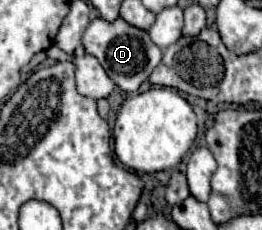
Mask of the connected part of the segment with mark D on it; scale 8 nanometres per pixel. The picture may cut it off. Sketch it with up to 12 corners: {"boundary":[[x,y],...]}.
{"boundary":[[120,17],[82,35],[86,53],[128,93],[148,79],[162,51]]}

